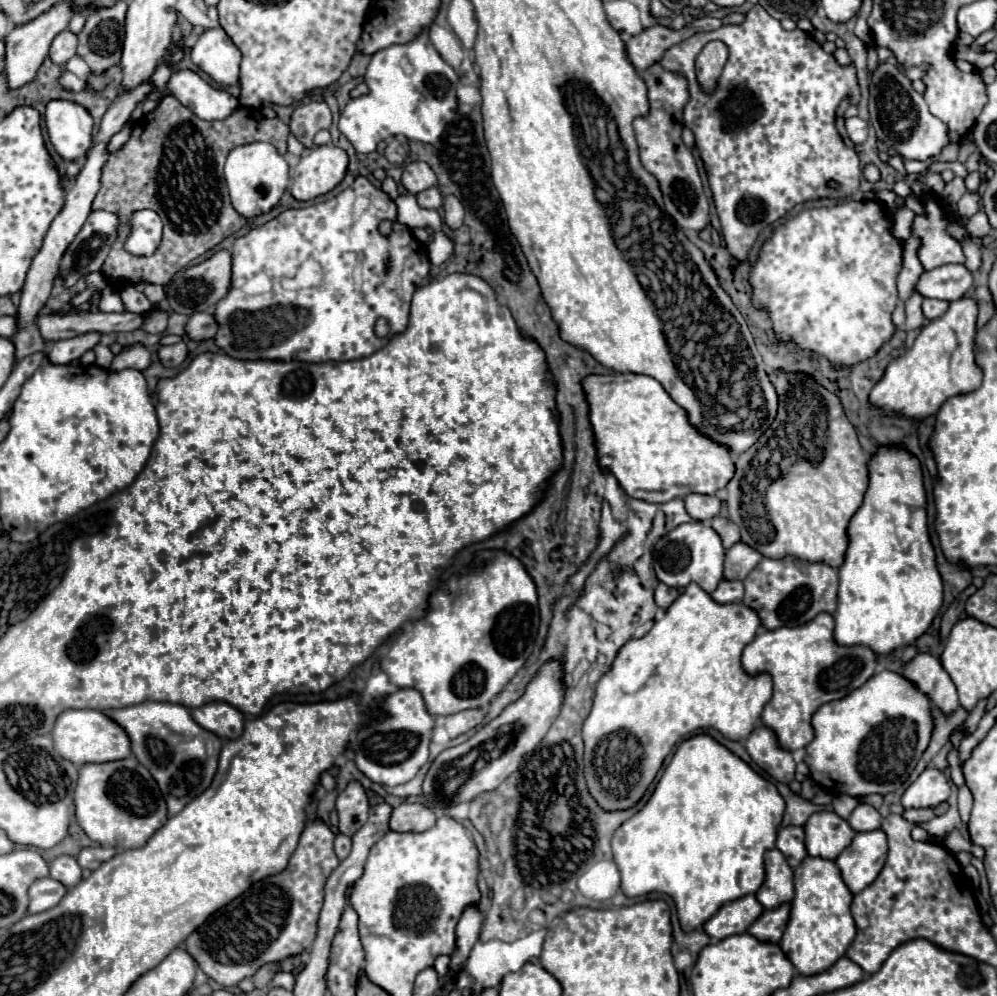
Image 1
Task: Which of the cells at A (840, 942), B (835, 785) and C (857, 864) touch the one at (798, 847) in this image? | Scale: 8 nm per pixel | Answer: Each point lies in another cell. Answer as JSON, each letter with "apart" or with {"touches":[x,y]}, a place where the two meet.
{"A":{"touches":[800,862]},"B":"apart","C":"apart"}

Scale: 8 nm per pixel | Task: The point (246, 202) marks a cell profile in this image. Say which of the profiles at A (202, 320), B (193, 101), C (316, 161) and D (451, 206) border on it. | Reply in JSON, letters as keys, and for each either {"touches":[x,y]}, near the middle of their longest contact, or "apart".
{"A":"apart","B":"apart","C":{"touches":[290,179]},"D":"apart"}

